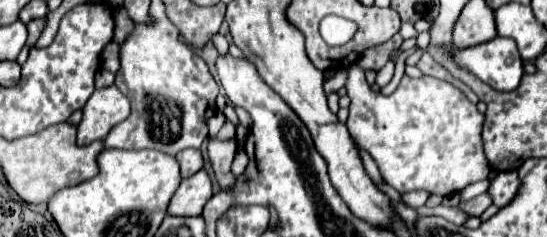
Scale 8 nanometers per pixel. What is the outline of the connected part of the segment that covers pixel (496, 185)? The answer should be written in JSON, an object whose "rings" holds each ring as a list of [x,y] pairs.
{"rings":[[[512,170],[512,172],[500,172],[490,182],[488,192],[490,192],[494,204],[498,208],[502,208],[504,204],[510,204],[512,202],[512,196],[516,194],[516,188],[520,188],[520,178],[518,178],[518,172]]]}

